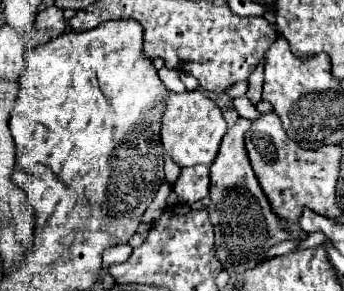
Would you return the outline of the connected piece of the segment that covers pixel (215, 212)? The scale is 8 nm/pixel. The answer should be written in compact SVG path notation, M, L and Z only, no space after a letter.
M240 117L236 125L228 129L228 133L224 135L220 143L220 151L214 163L210 165L208 215L214 225L214 237L216 237L214 255L222 263L222 269L228 273L242 273L246 269L256 267L266 259L268 249L280 243L282 239L308 237L308 233L304 233L298 223L288 223L272 211L246 155L244 133L248 129L250 129L250 119Z

